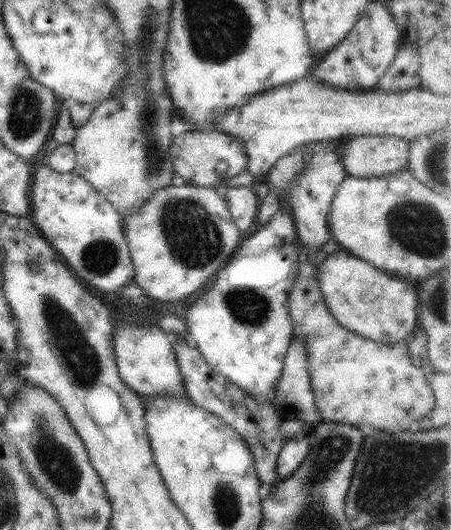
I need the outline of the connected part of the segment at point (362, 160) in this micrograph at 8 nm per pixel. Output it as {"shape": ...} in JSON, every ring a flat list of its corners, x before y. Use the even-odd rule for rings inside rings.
{"shape":[[363,135,353,137,345,149,341,157,347,175,353,177,381,177,390,173,397,173,405,170,411,173,408,169,408,141,401,137,393,136,373,136]]}

